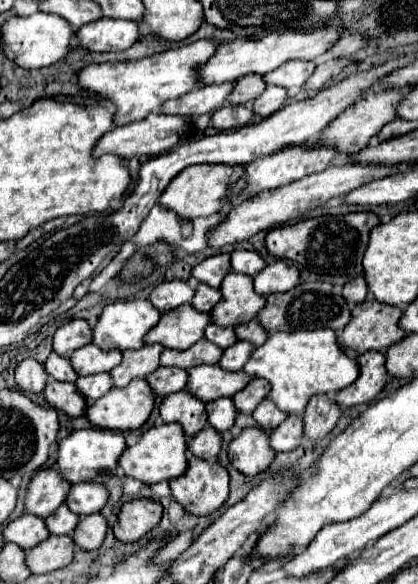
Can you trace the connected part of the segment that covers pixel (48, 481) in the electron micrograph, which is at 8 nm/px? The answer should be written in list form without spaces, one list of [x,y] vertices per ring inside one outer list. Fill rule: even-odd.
[[[37,470],[27,486],[25,494],[25,512],[47,518],[53,514],[69,492],[69,484],[55,470]],[[47,510],[47,512],[43,512]]]

